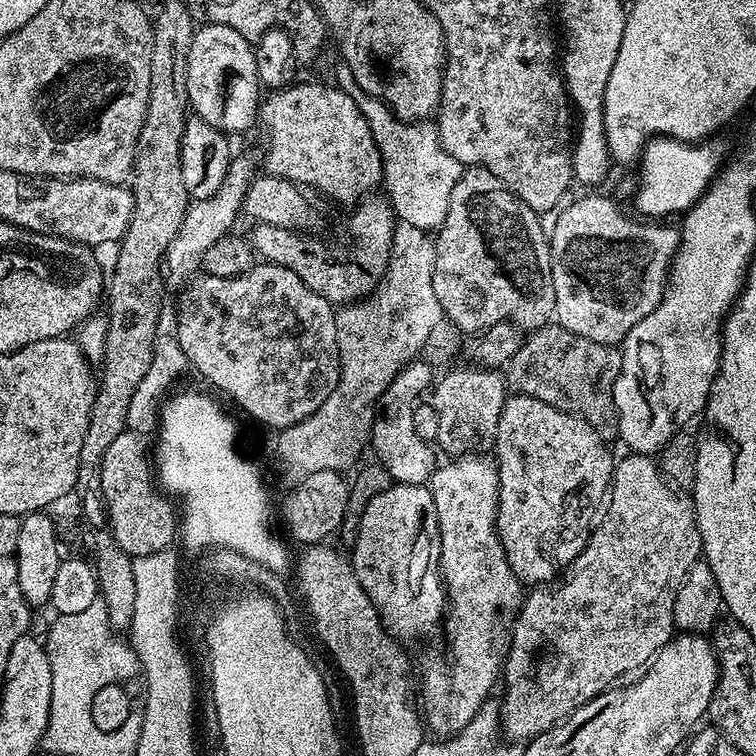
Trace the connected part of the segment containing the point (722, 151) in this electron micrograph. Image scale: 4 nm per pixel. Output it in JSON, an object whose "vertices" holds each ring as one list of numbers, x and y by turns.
{"vertices":[[668,136,651,138,641,149,638,162,639,167,642,166,642,170,640,174,638,173,638,187,634,195,637,210,646,215,643,216,646,218,664,218,660,216,666,216,670,213,679,215,687,212,712,184,713,178,727,161,731,150,731,146,729,148,722,136,711,137,705,141,699,141,697,144,676,140]]}

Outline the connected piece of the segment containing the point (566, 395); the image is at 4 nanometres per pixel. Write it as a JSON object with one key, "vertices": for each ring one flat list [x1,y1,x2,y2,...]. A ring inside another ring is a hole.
{"vertices":[[549,322,543,328,535,329,525,339,524,345,510,358,506,365,506,384,513,393,530,398,538,398,538,402,546,402,546,406,554,406,563,412,581,416,603,438,611,442,620,434,620,416,614,406,614,386,618,382,618,374,622,370,621,349,602,342,590,342,590,338,582,338,582,334,574,334,561,324]]}

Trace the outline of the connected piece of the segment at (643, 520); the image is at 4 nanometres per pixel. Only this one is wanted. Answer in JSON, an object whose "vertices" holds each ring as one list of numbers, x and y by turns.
{"vertices":[[629,454,617,459,602,515,591,529,588,545,567,569,564,585,547,589,544,600,548,603,548,621,544,628,536,628,536,600,532,594,525,595,520,614,512,625,502,669,502,688,504,684,508,691,503,693,500,710,503,735,512,742,533,740,617,682,647,669,658,645,668,643,674,635,675,599,688,571,701,556,700,531,691,499,669,483,651,455]]}

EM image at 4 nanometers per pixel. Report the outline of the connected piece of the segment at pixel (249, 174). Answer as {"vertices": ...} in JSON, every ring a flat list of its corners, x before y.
{"vertices":[[235,155,228,165,226,177,223,178,218,190,213,195,193,201,187,210,186,217,182,220,178,234,171,240,167,248,163,269,165,277,178,285,185,283,193,277,203,265,205,253,218,239,229,235,229,232,238,216,243,211,244,200,249,186,252,185,258,174,258,162,250,156]]}

